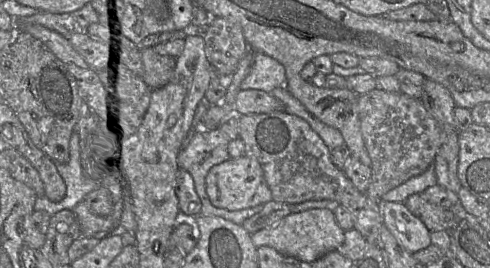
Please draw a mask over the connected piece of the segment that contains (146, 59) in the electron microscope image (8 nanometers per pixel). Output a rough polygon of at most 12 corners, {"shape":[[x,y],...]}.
{"shape":[[143,48],[142,77],[157,89],[174,76],[176,58]]}

